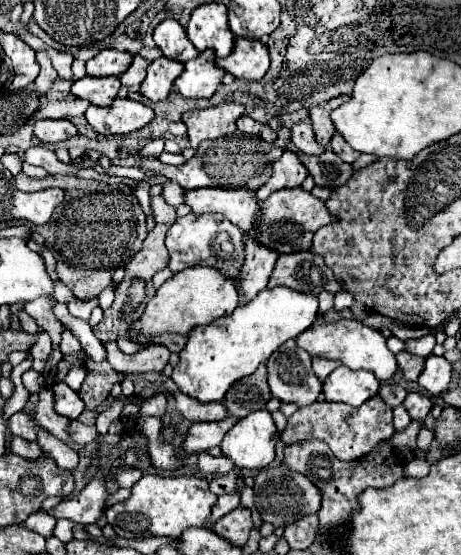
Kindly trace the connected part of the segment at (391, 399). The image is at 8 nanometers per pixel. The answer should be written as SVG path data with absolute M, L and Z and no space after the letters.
M382 384L380 390L378 390L378 396L390 406L390 408L396 408L402 404L402 400L406 398L406 390L400 388L400 386L394 386L394 384Z

